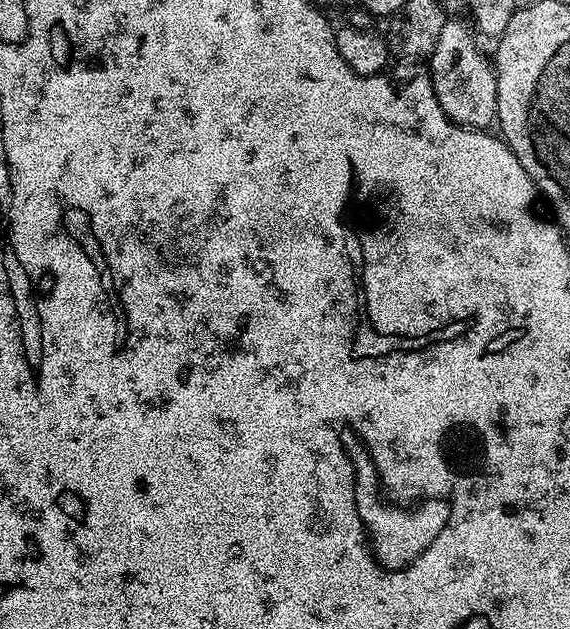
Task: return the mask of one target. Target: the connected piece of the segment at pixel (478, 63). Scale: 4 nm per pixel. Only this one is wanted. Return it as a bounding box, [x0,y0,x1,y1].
[427,19,497,130]

